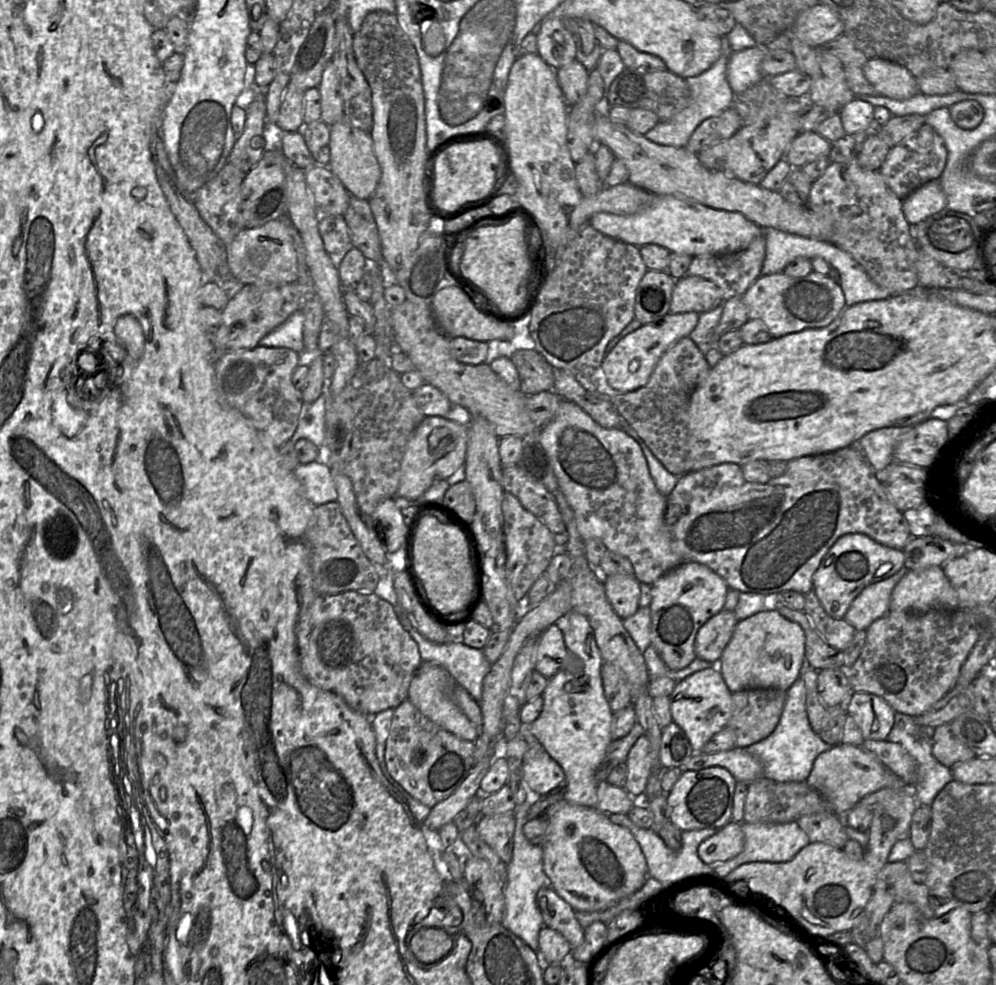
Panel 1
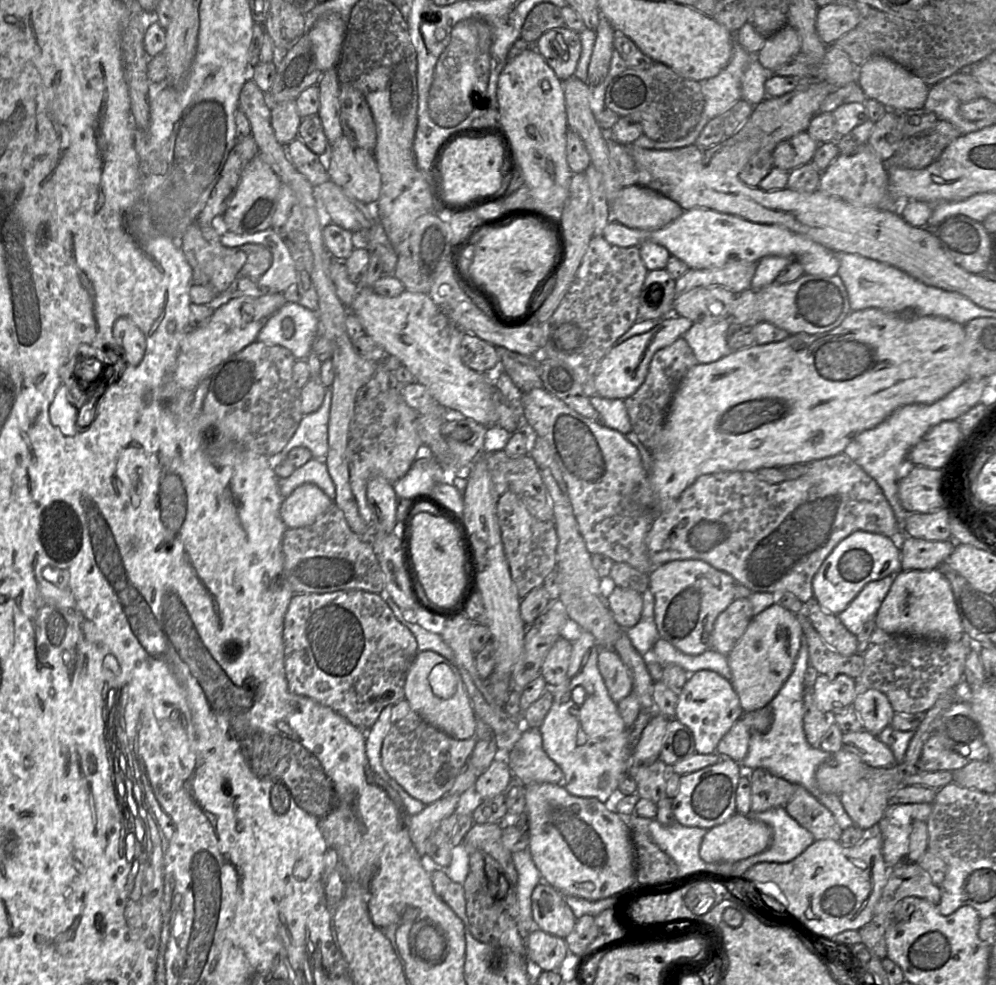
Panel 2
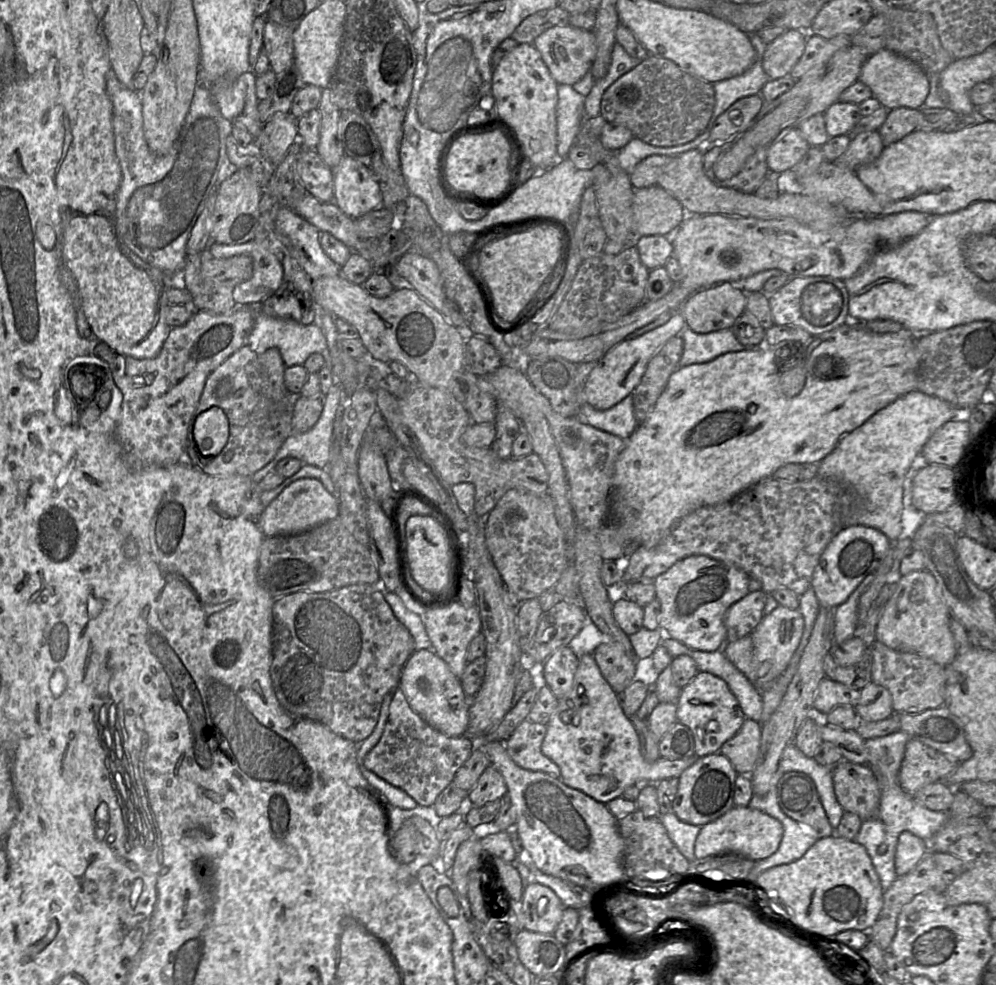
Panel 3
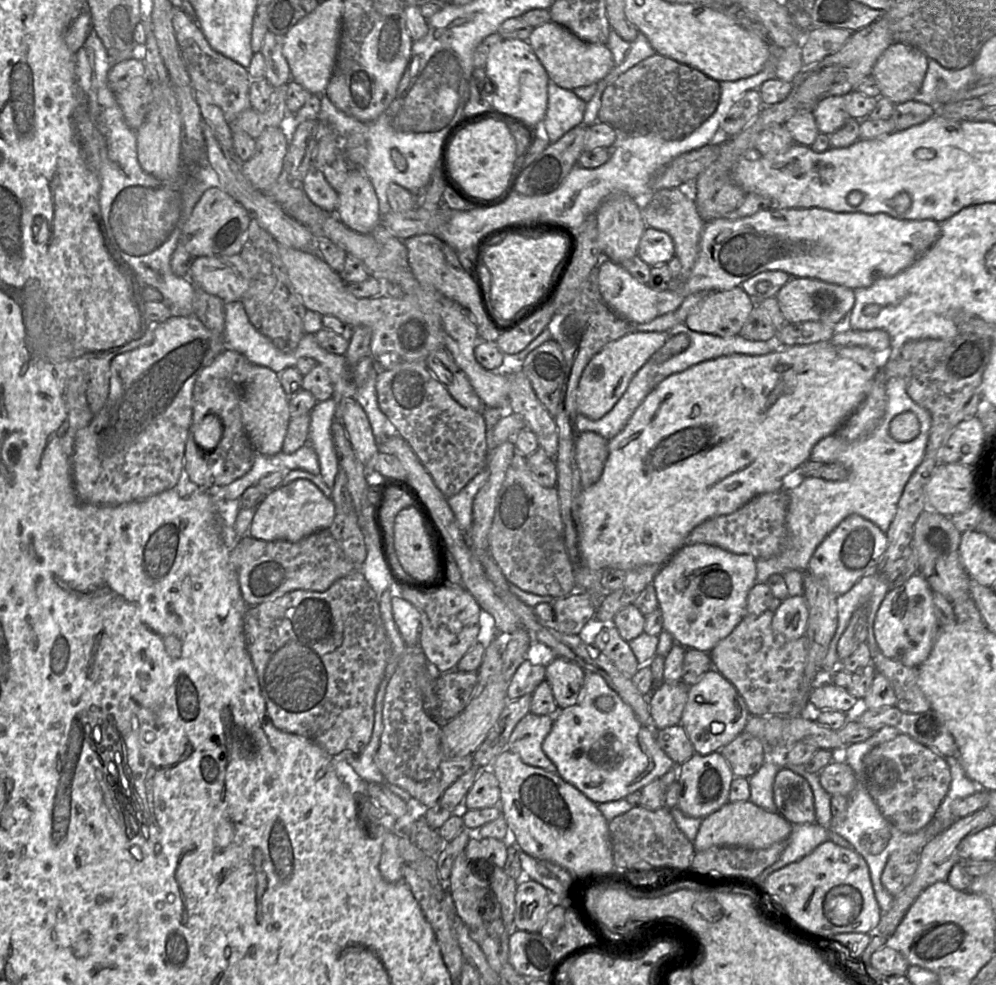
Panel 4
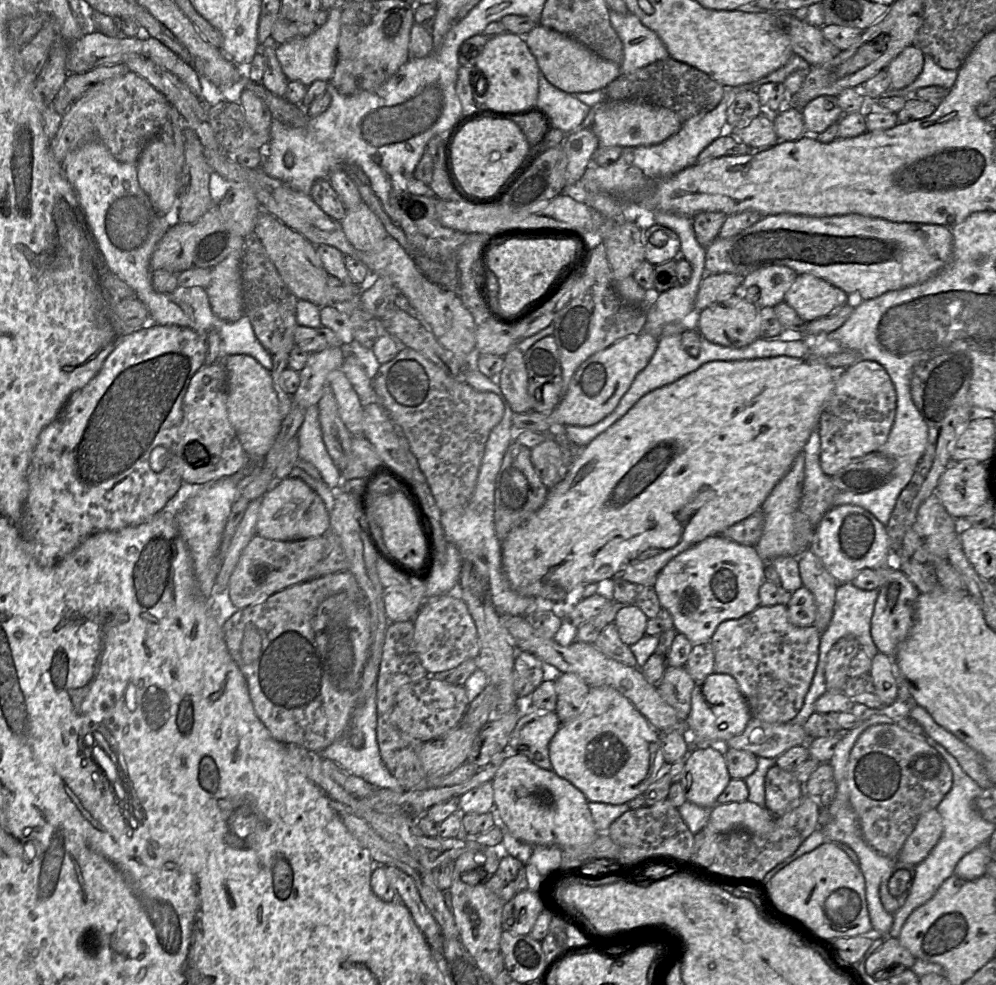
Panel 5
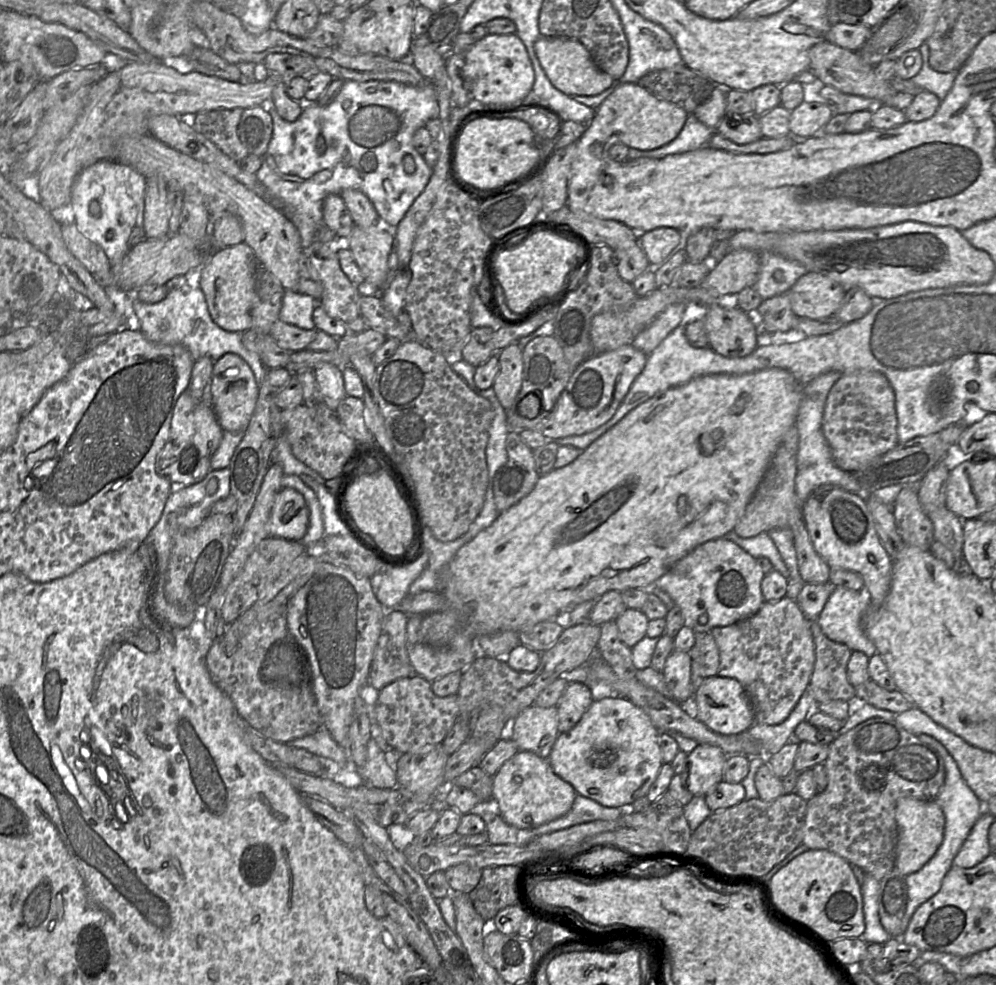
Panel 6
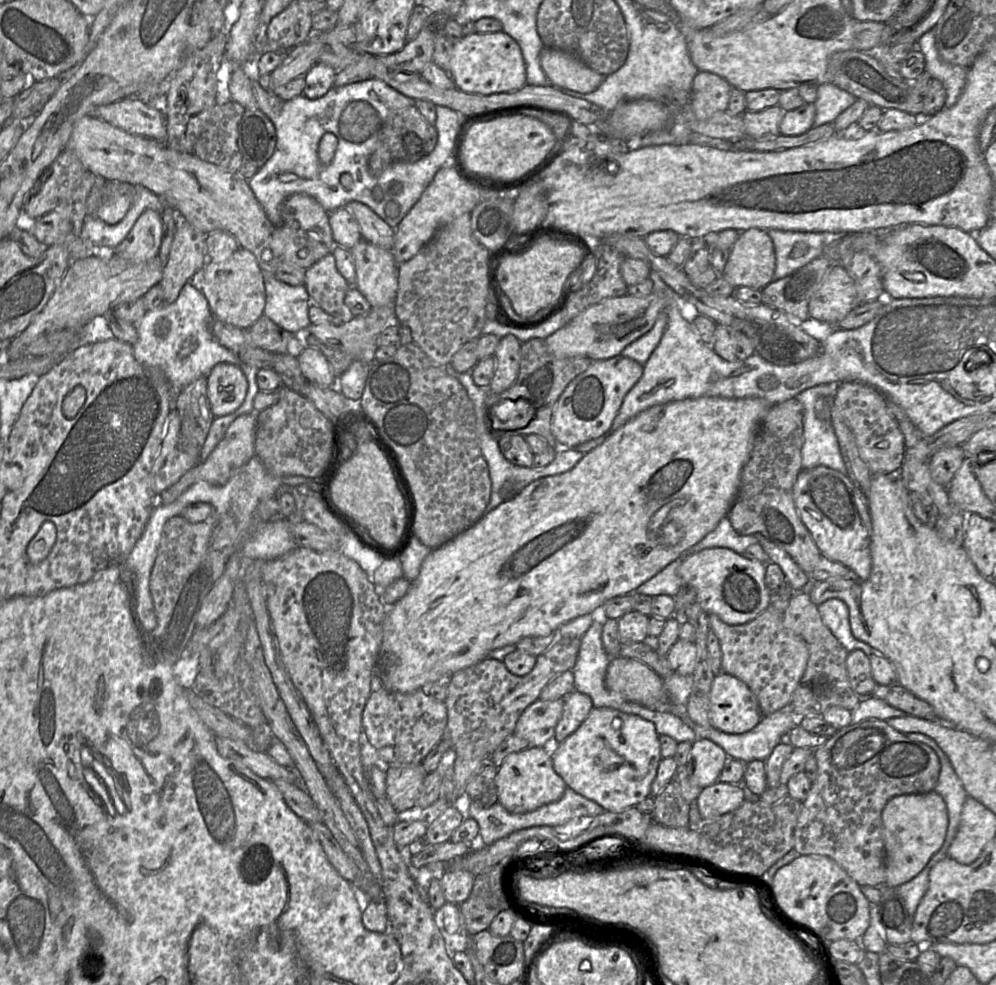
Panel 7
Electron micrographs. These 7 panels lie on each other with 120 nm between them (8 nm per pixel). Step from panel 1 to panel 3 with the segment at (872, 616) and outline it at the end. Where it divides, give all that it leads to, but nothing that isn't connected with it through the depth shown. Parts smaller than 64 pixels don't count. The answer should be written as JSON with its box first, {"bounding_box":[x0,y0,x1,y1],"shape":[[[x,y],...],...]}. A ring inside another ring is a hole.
{"bounding_box":[834,572,874,644],"shape":[[[874,572],[867,575],[848,599],[834,608],[834,643],[842,644],[856,634],[856,628],[858,626],[858,602],[861,595],[867,590],[874,578]]]}

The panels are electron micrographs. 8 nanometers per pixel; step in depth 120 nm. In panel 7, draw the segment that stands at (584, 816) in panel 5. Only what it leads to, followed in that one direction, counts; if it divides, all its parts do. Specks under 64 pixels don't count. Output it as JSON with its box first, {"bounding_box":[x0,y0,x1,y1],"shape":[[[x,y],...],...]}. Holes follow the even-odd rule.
{"bounding_box":[496,747,567,813],"shape":[[[528,747],[509,754],[496,775],[498,802],[511,813],[527,813],[559,800],[567,788],[552,765],[551,747]]]}

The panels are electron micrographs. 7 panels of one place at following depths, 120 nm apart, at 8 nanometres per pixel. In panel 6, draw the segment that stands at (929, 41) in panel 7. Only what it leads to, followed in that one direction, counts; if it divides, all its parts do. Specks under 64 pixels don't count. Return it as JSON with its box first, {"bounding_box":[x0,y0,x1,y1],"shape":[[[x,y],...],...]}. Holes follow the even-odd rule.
{"bounding_box":[910,43,958,101],"shape":[[[923,43],[919,48],[922,55],[922,68],[919,73],[910,79],[923,90],[934,93],[942,101],[952,88],[958,75],[958,71],[947,73],[934,70],[929,64],[929,46]]]}

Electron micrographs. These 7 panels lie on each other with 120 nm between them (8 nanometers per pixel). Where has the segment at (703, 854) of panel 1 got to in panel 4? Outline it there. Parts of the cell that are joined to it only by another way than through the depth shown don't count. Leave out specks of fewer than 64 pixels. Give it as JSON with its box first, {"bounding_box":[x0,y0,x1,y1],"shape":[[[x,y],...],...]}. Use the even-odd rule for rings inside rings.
{"bounding_box":[693,800,792,853],"shape":[[[749,800],[728,802],[702,820],[693,841],[695,853],[715,846],[741,846],[751,849],[768,848],[774,843],[787,840],[792,824],[779,813],[771,813]]]}

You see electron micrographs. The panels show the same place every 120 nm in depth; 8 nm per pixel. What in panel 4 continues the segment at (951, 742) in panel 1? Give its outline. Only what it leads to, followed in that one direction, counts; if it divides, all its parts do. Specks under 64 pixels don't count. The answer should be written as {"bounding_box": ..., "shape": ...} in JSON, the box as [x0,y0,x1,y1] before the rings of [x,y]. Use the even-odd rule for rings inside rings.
{"bounding_box":[861,734,950,833],"shape":[[[905,734],[880,744],[863,757],[861,781],[883,816],[903,833],[915,833],[934,818],[950,783],[943,756]]]}

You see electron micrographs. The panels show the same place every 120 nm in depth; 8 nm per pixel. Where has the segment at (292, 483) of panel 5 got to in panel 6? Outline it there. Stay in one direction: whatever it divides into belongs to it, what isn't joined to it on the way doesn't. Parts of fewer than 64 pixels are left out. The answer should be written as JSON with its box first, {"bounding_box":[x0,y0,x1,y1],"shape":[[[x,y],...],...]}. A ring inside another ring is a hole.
{"bounding_box":[269,488,310,541],"shape":[[[282,488],[276,497],[269,521],[269,537],[302,541],[310,520],[303,495],[292,488]]]}

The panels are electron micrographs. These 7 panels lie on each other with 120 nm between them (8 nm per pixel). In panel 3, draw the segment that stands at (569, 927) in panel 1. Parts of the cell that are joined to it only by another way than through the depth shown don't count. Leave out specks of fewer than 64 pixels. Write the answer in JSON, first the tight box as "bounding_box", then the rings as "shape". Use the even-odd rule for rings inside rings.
{"bounding_box":[509,883,565,935],"shape":[[[539,883],[528,884],[521,901],[509,904],[523,929],[548,935],[553,935],[565,908],[555,892]]]}

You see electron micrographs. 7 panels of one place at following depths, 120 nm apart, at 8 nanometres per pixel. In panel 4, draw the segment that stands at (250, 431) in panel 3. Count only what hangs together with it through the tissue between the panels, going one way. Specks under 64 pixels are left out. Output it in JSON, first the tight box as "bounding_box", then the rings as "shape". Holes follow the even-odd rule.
{"bounding_box":[184,348,257,487],"shape":[[[225,348],[214,361],[198,376],[193,389],[193,415],[184,452],[184,471],[189,479],[199,487],[223,487],[244,476],[253,466],[257,453],[255,452],[242,421],[241,401],[246,380],[250,374],[252,363],[242,354]],[[216,415],[222,422],[223,434],[217,447],[212,451],[202,449],[195,441],[195,431],[204,417]]]}

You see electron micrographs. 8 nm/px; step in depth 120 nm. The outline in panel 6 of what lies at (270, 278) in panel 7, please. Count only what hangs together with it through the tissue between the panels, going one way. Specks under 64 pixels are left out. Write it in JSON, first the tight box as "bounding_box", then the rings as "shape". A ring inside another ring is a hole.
{"bounding_box":[279,290,318,329],"shape":[[[285,290],[279,320],[301,329],[316,329],[313,321],[313,311],[317,305],[318,301],[310,295]]]}

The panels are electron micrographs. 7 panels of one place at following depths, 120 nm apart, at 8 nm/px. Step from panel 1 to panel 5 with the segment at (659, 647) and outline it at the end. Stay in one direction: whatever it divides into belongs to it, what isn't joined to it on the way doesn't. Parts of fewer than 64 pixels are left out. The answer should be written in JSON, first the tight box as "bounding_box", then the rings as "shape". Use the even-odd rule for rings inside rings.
{"bounding_box":[652,535,765,645],"shape":[[[714,535],[671,559],[656,576],[652,585],[661,607],[670,613],[676,631],[685,635],[695,645],[711,642],[719,624],[741,618],[755,610],[760,605],[759,589],[765,580],[764,562],[754,546]]]}

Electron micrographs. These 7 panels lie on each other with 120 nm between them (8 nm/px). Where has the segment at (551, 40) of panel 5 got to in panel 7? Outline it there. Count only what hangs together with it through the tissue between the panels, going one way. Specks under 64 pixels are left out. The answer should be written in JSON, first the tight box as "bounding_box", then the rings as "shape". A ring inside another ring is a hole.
{"bounding_box":[540,47,606,94],"shape":[[[544,47],[540,64],[551,85],[583,94],[596,90],[606,77],[574,55],[558,49]]]}

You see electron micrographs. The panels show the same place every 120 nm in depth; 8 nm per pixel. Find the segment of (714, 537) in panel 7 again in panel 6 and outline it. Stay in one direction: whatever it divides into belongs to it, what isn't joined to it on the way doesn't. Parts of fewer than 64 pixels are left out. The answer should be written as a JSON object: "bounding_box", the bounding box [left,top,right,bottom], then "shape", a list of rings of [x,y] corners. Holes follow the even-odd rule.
{"bounding_box":[724,530,789,579],"shape":[[[734,530],[728,532],[724,537],[731,540],[748,552],[754,558],[768,558],[774,569],[789,579],[789,571],[769,533],[761,532],[756,536],[743,538],[738,536]]]}

